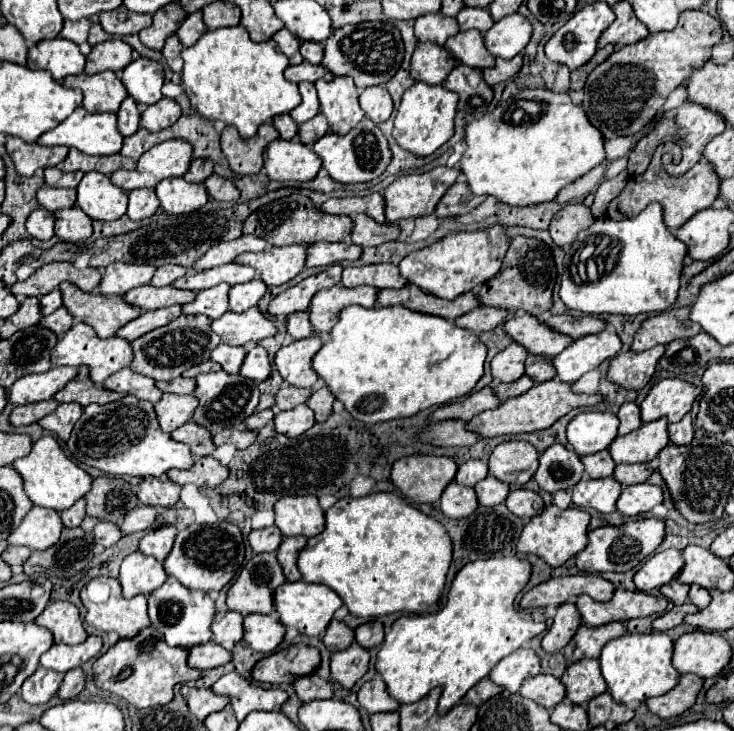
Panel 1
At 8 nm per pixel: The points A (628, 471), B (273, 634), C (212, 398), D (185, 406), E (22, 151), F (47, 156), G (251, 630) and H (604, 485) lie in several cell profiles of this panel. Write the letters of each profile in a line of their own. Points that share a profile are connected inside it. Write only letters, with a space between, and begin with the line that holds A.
A
B G
C
D
E F
H

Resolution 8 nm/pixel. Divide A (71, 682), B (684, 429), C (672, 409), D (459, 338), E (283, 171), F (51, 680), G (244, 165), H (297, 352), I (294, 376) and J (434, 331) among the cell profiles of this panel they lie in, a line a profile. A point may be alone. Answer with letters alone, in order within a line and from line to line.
A
B
C
D J
E
F
G
H I

